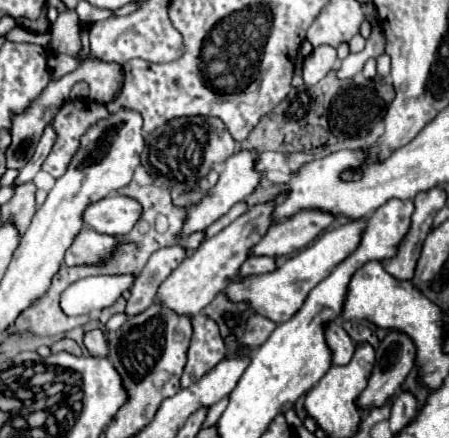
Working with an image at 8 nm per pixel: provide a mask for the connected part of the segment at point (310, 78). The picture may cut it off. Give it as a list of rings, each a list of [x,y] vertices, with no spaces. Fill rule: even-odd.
[[[321,45],[313,49],[303,63],[303,81],[305,85],[315,85],[337,65],[337,51],[329,45]]]

